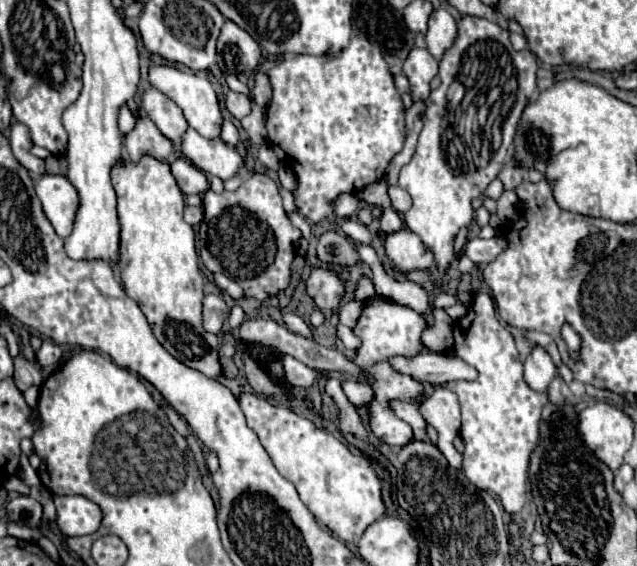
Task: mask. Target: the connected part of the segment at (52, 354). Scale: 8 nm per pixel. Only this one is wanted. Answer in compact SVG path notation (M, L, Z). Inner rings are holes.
M43 340L41 348L35 352L35 360L47 368L47 366L53 366L61 360L61 348L57 344L53 344L51 340Z

